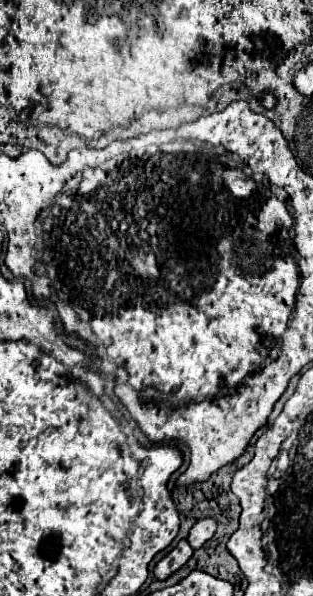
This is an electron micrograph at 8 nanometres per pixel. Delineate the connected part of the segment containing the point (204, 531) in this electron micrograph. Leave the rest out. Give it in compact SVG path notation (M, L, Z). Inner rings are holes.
M202 518L192 526L192 530L188 534L188 542L192 548L200 548L200 546L204 546L204 542L208 542L214 536L214 532L216 532L216 520Z

